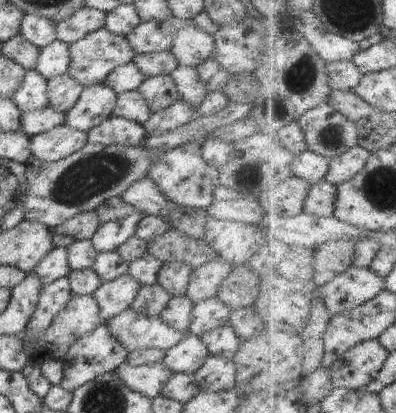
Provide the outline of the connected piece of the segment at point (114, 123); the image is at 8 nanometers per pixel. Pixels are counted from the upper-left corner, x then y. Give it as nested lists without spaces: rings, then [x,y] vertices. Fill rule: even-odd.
[[[114,115],[86,132],[87,143],[104,146],[121,144],[134,147],[147,136],[141,123]]]

